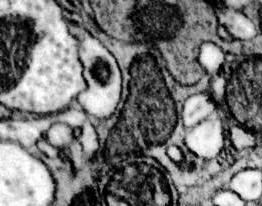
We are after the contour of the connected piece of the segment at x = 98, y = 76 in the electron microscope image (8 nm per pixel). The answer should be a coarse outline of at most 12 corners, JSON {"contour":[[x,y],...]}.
{"contour":[[71,24],[81,42],[87,90],[81,108],[109,120],[121,98],[113,54],[87,30]]}

